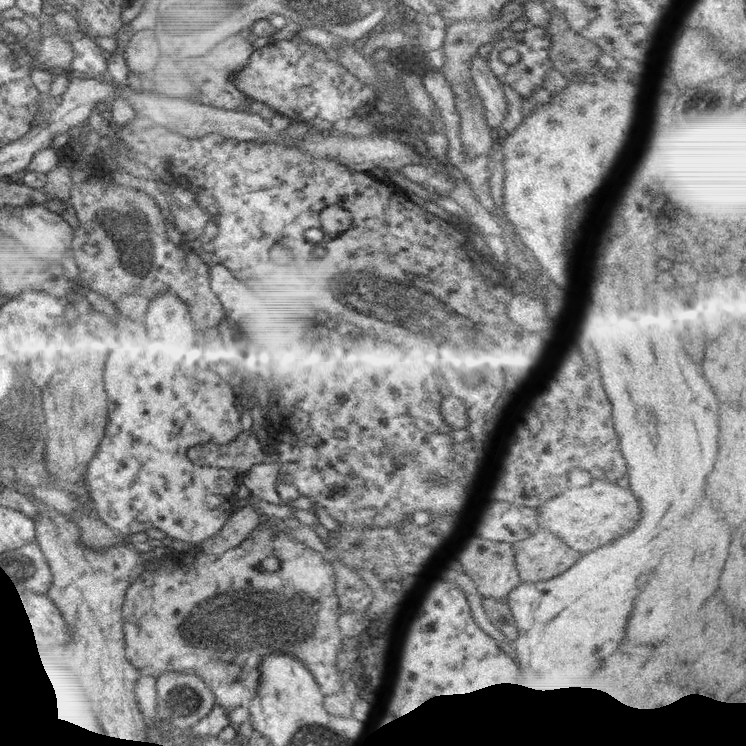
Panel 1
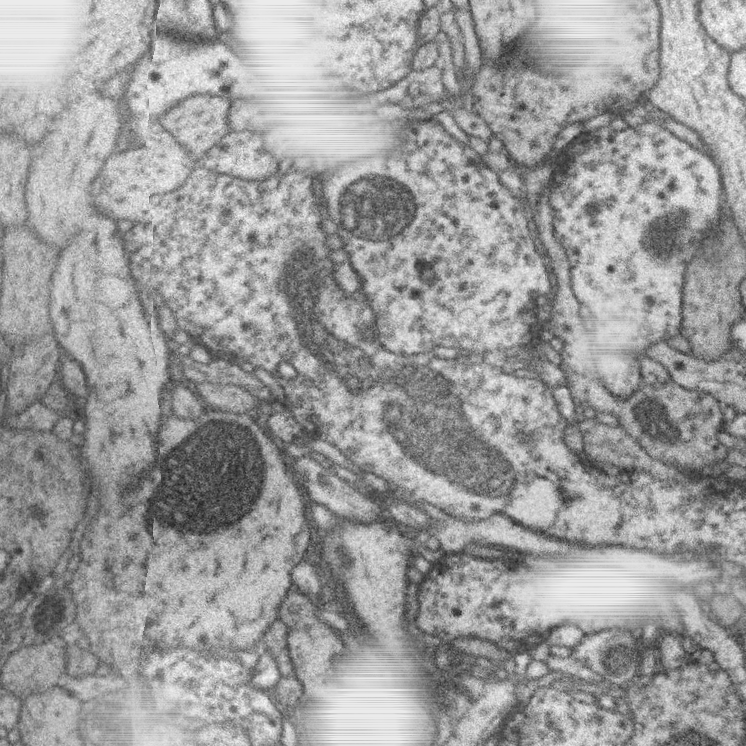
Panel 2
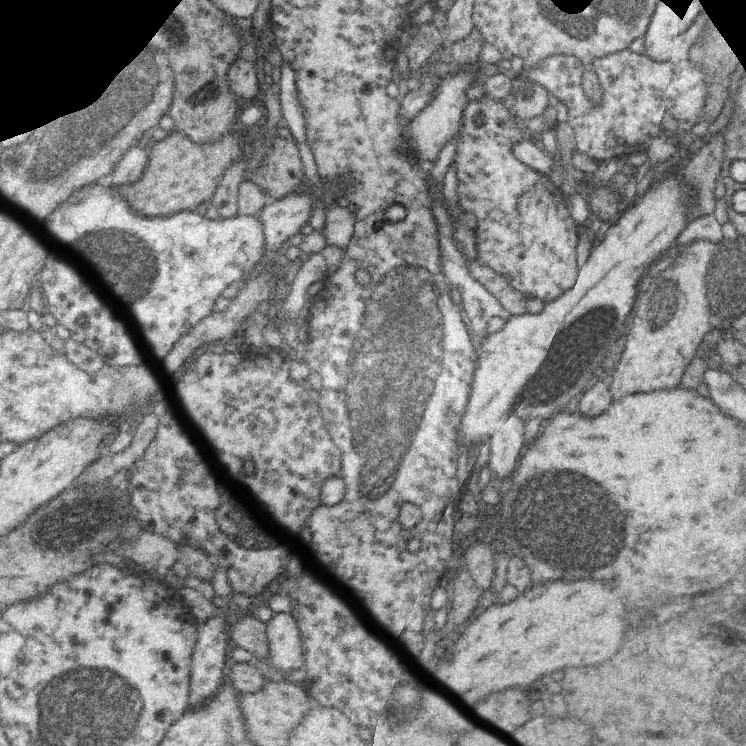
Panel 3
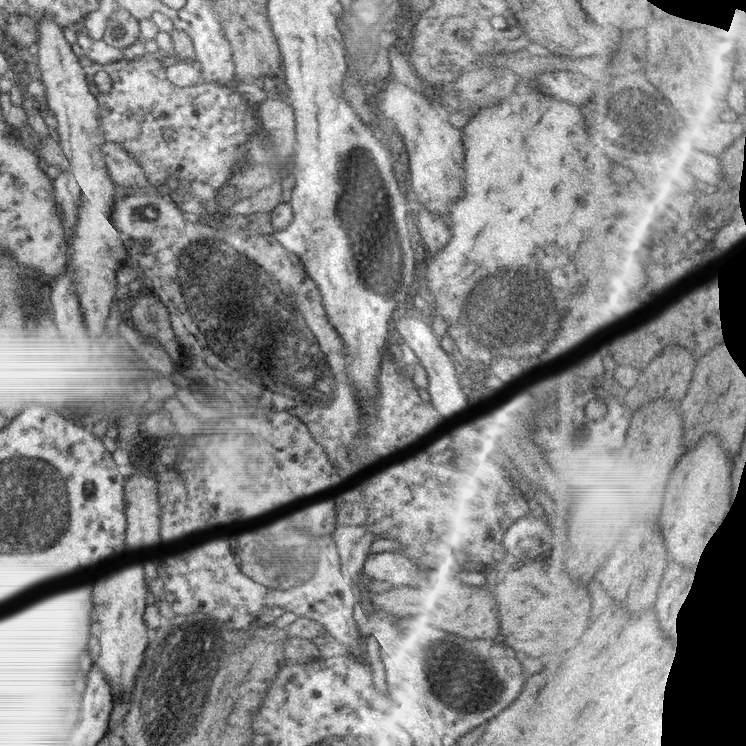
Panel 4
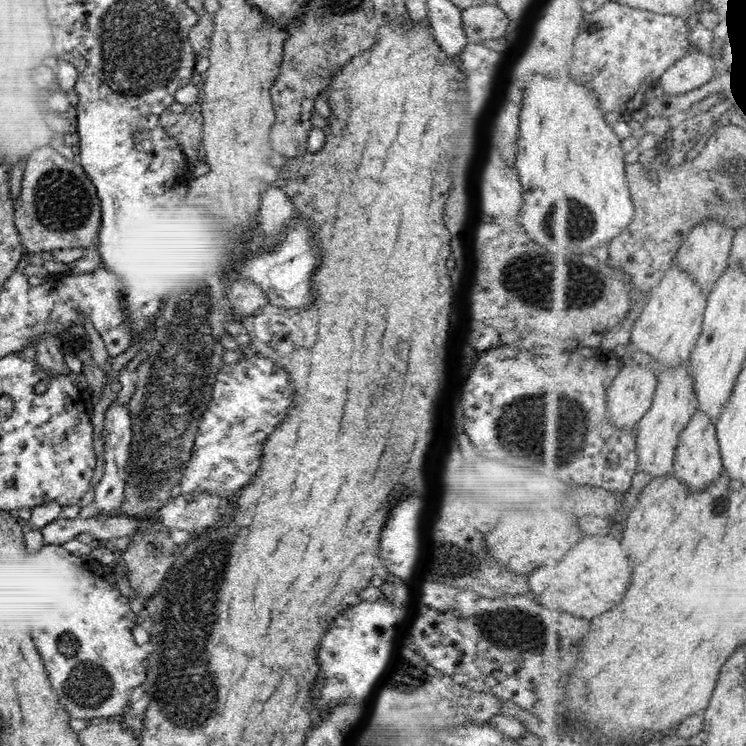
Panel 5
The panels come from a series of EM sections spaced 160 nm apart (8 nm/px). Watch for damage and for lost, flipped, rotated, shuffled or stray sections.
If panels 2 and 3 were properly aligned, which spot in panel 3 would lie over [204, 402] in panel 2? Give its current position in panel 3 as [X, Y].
[491, 564]

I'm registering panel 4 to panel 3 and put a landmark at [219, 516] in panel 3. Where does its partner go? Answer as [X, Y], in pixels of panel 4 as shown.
[265, 579]

